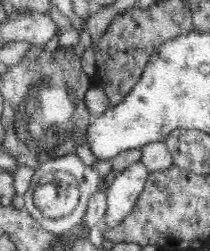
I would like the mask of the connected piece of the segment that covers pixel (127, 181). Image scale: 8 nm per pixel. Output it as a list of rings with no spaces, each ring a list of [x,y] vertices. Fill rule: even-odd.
[[[138,160],[124,171],[110,177],[106,191],[106,213],[103,228],[114,228],[135,206],[139,195],[146,185],[150,171],[144,162]]]

